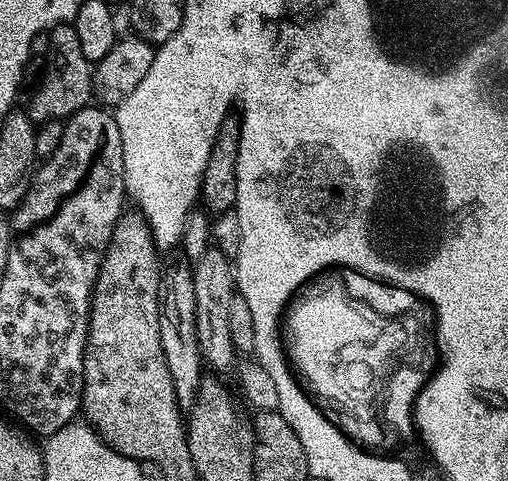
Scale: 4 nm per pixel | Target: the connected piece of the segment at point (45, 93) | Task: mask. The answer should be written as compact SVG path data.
M73 24L55 25L49 30L50 37L50 58L46 61L46 74L42 77L42 86L34 93L34 98L30 101L28 112L30 120L41 123L48 120L62 121L70 118L74 113L89 106L92 101L93 79L91 77L92 62L80 51L80 35L76 35Z

